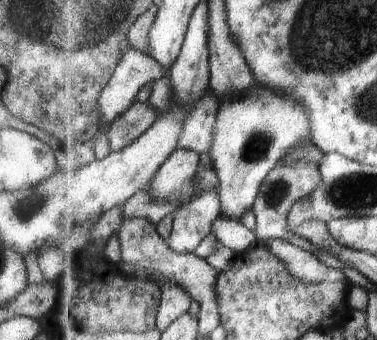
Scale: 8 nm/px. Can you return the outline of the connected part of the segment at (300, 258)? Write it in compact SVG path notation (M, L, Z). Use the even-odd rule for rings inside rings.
M286 239L258 240L258 246L266 246L278 257L296 280L304 284L335 283L344 281L349 284L342 270L329 268L322 264L316 256Z

